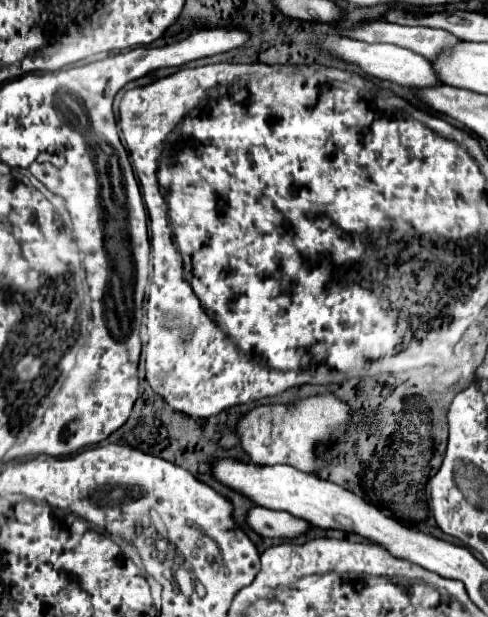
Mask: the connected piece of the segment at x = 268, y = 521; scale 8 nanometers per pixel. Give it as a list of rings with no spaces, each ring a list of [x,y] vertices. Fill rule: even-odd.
[[[253,506],[247,510],[245,522],[259,534],[269,538],[295,538],[309,530],[309,522],[291,516],[289,512]]]

